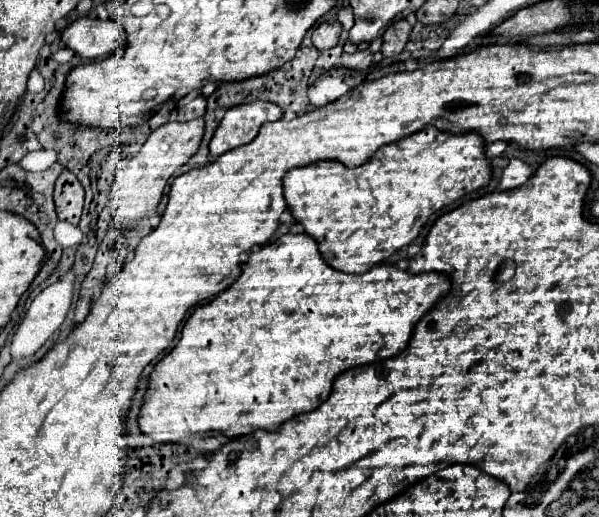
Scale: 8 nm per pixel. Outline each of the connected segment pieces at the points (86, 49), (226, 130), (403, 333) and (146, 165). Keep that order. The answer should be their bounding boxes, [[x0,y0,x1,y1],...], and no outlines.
[[62,16,127,60],[210,100,282,156],[140,234,452,444],[110,116,206,230]]

